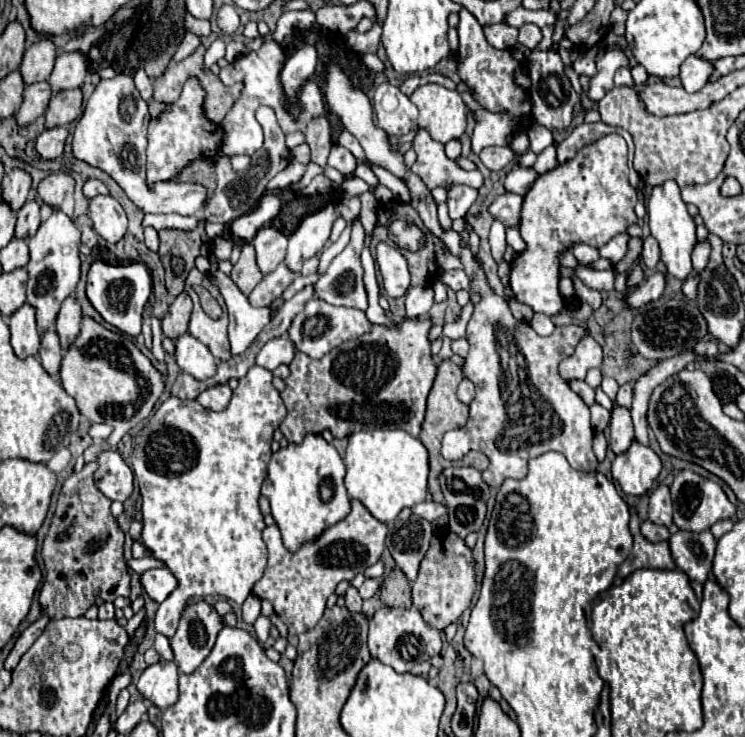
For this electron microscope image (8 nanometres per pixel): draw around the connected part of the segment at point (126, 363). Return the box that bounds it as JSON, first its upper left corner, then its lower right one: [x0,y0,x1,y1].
[60,317,164,447]

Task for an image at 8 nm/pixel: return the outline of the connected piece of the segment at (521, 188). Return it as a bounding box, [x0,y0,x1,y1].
[504,163,538,195]

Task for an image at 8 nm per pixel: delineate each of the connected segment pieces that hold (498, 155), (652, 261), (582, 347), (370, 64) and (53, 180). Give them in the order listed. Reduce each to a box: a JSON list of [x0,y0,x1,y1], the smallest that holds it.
[[480,147,514,171],[642,235,660,269],[560,337,602,381],[358,53,384,71],[38,173,74,207]]

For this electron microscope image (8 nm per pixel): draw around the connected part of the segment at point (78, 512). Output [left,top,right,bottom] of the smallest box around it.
[40,463,130,621]

